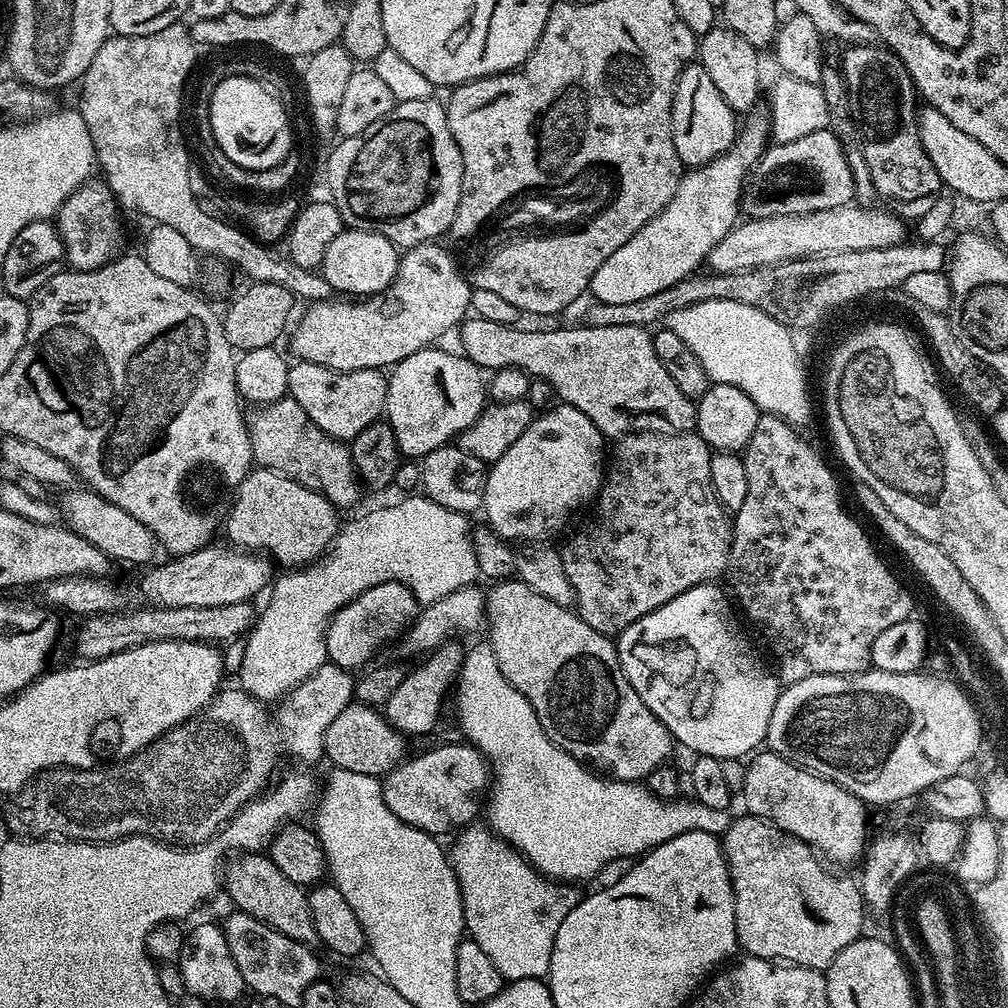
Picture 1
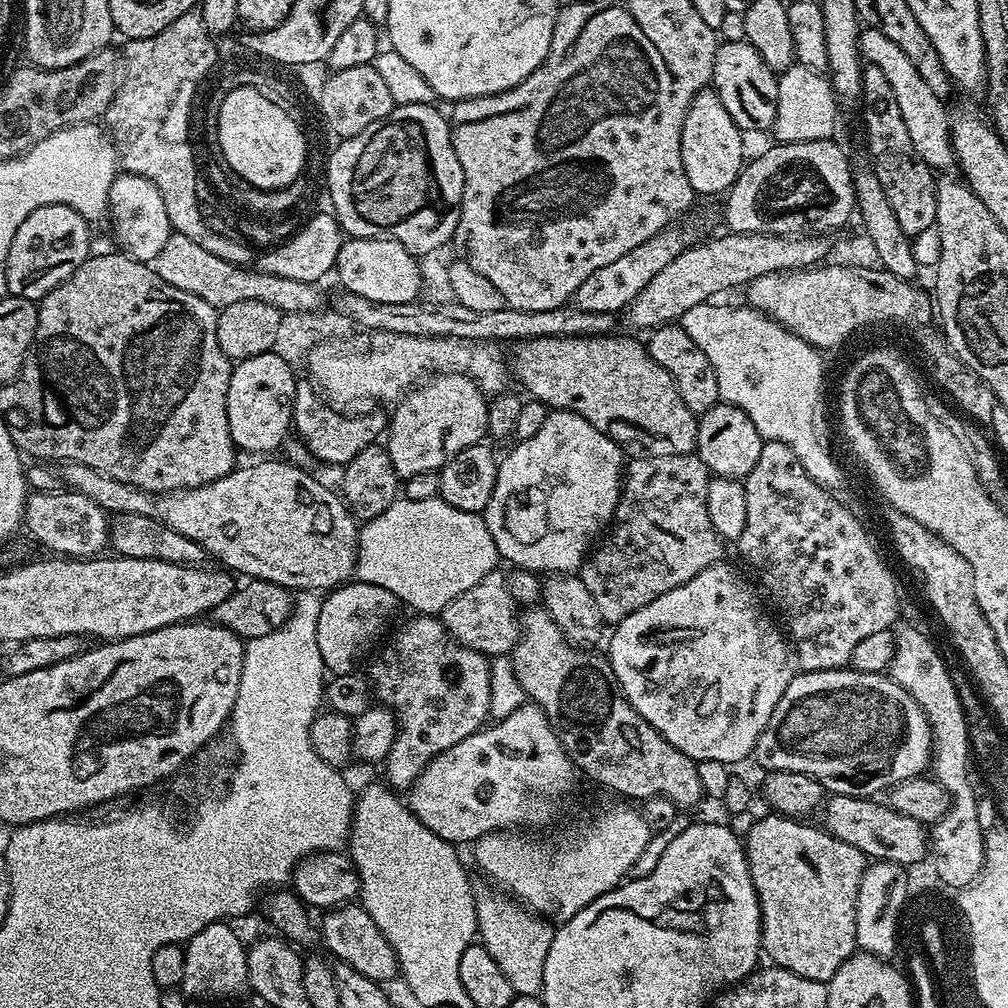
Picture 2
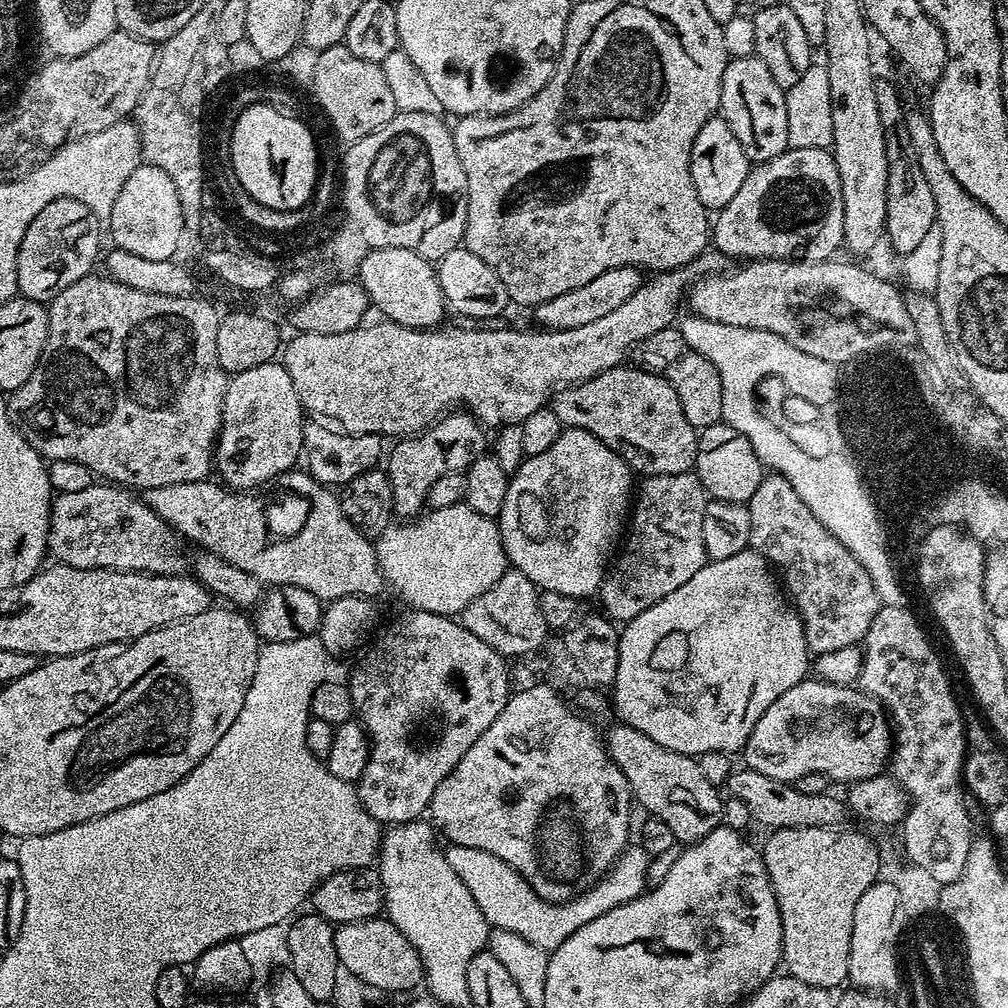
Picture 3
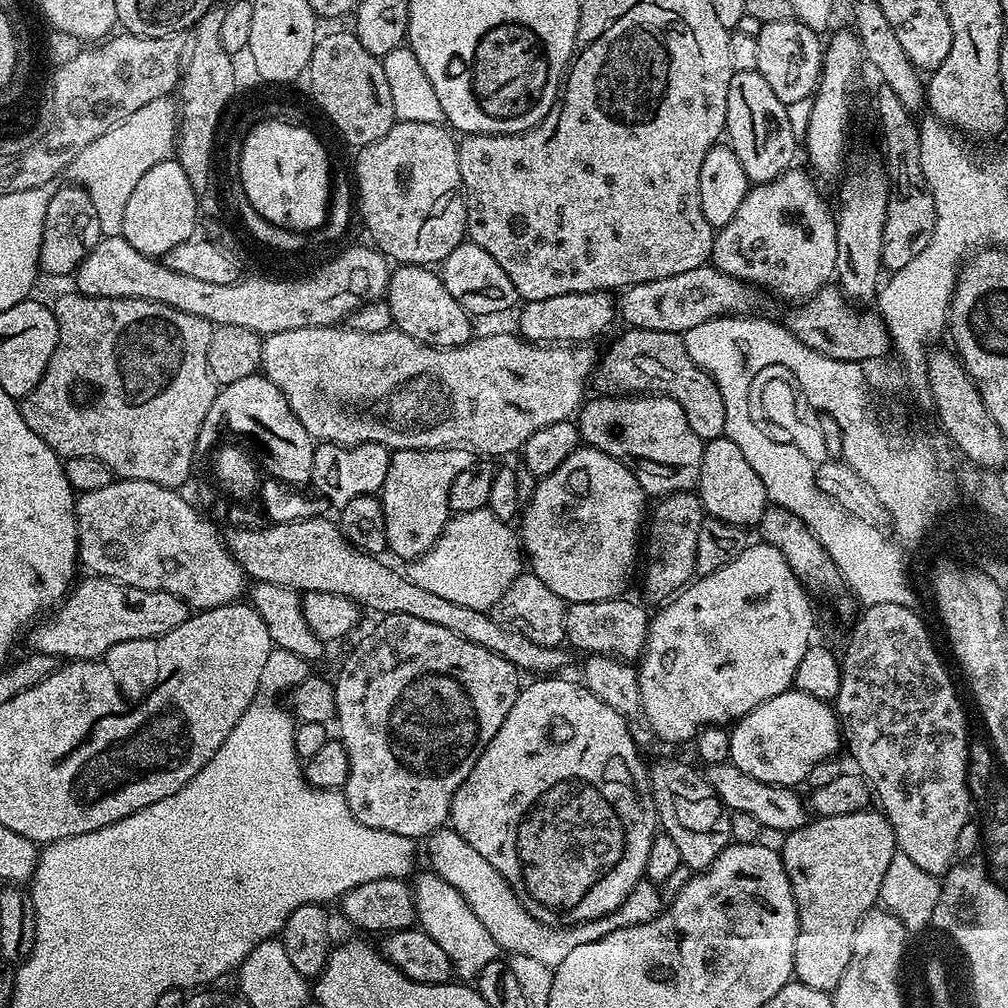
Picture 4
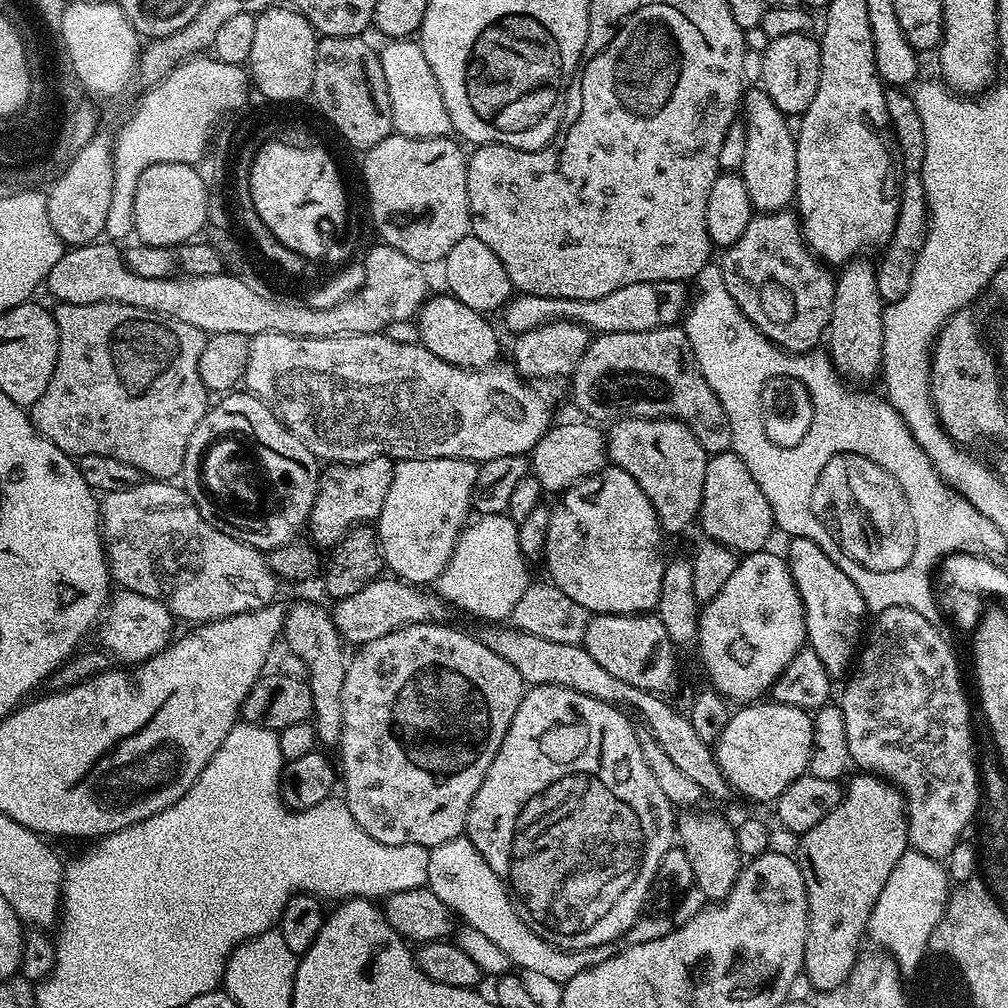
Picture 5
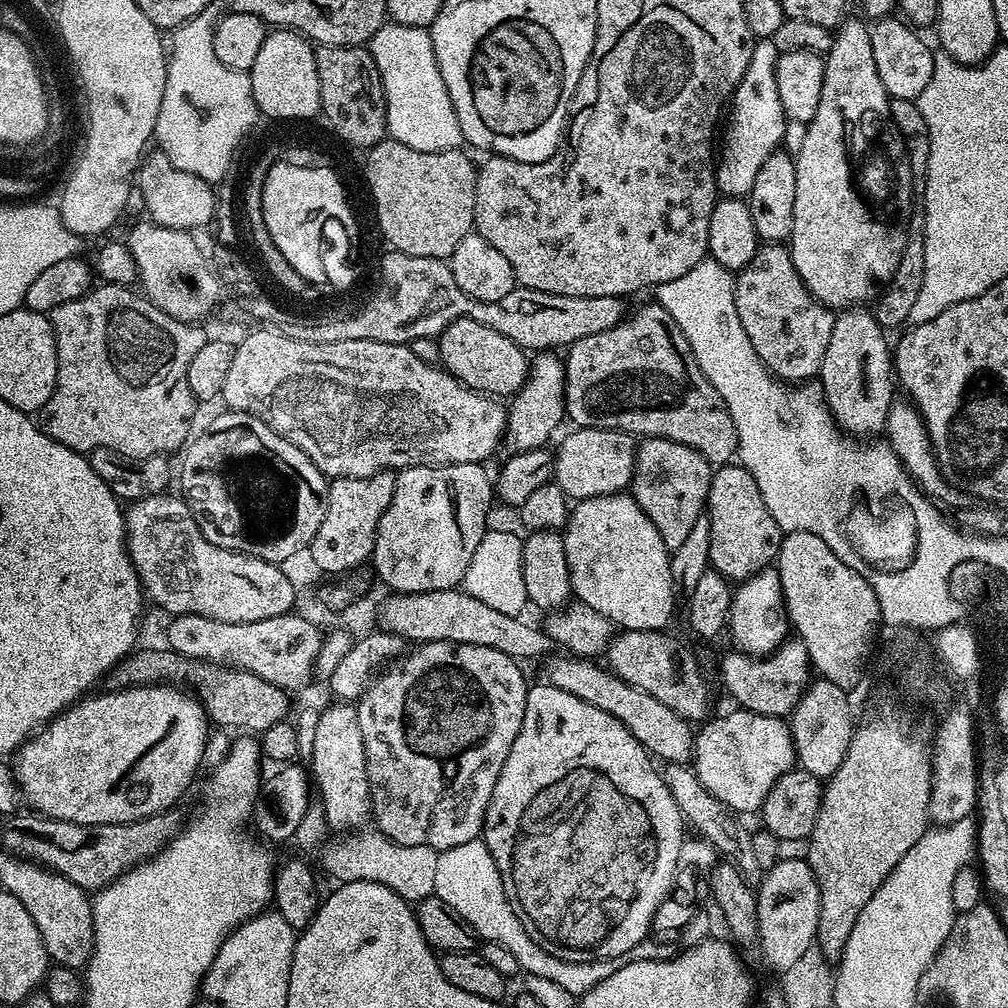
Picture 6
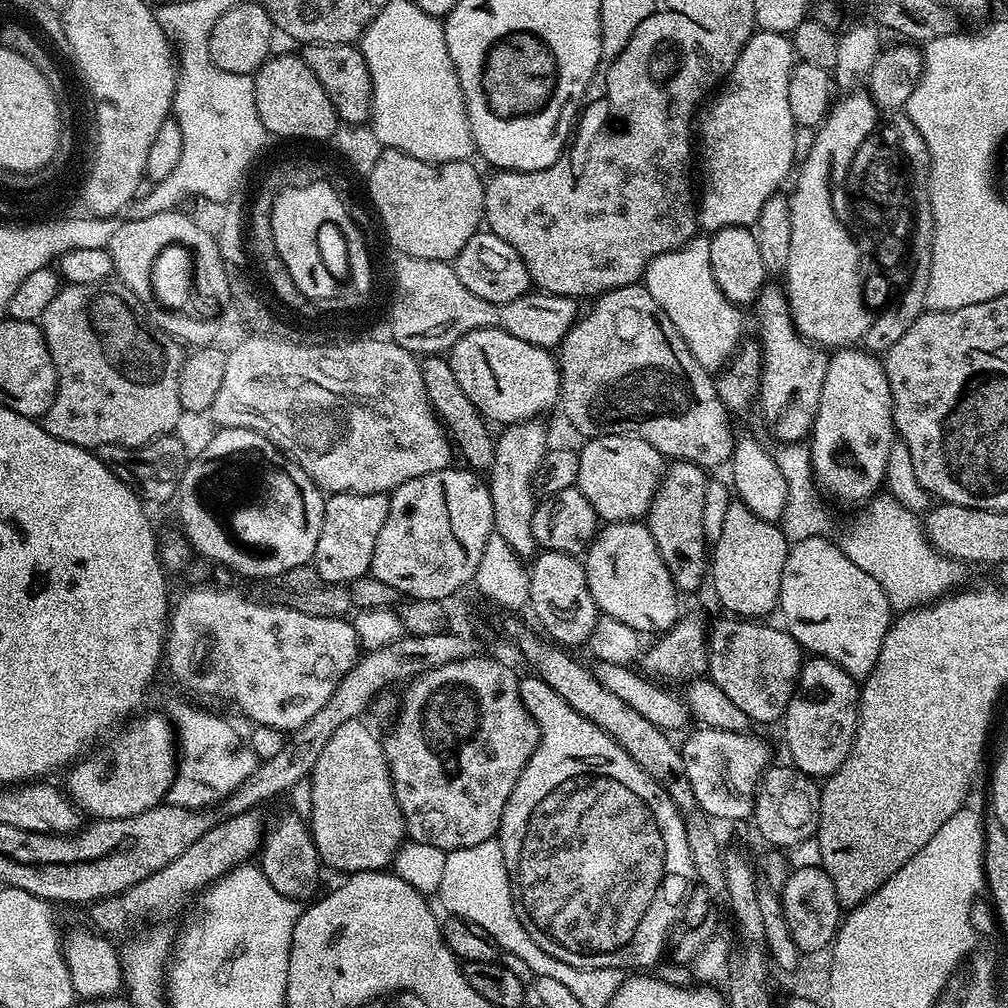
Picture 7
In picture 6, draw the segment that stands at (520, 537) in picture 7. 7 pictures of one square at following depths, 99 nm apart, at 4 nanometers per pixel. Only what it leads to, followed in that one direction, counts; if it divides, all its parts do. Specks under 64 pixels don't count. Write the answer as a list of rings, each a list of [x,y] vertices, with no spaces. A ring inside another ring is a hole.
[[[540,350],[531,357],[528,377],[506,408],[508,423],[502,441],[505,453],[525,452],[545,447],[549,443],[547,440],[555,434],[556,427],[562,422],[565,423],[564,360],[556,356],[559,355],[555,351]]]

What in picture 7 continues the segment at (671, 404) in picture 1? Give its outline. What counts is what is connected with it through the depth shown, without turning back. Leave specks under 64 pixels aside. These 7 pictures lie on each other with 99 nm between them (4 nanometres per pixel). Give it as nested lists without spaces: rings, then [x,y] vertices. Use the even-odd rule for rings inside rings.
[[[685,460],[669,463],[660,482],[659,491],[653,497],[652,505],[648,507],[646,517],[648,529],[658,546],[658,554],[662,554],[662,562],[666,562],[666,570],[670,570],[670,578],[676,583],[681,593],[694,591],[703,580],[705,583],[710,572],[710,556],[706,551],[702,526],[702,506],[706,503],[706,486],[709,479],[709,473],[696,464]]]

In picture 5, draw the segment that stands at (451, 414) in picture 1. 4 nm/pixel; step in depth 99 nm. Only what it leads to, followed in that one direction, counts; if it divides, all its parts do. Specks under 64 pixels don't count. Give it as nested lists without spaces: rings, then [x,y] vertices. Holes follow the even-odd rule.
[[[458,458],[393,463],[390,491],[386,494],[386,502],[382,502],[380,517],[374,522],[380,552],[393,577],[406,584],[428,586],[444,573],[469,519],[476,469],[473,461]]]

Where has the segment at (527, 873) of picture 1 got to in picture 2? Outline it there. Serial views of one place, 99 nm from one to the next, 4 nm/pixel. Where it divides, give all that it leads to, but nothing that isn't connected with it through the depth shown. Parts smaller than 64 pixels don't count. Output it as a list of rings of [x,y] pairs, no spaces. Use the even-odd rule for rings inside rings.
[[[495,887],[476,892],[476,931],[479,943],[498,962],[502,974],[510,978],[517,996],[539,997],[544,991],[546,954],[550,954],[550,942],[554,931],[549,921],[531,913],[522,904],[509,898]]]

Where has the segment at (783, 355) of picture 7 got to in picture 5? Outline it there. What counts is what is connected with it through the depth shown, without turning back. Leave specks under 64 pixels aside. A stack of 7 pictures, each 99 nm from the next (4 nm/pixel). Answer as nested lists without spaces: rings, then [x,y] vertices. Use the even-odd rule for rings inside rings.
[[[792,210],[783,212],[766,212],[753,215],[751,222],[742,232],[742,238],[729,248],[723,249],[718,263],[722,270],[722,278],[726,282],[726,290],[730,290],[730,298],[738,302],[742,314],[772,344],[777,344],[785,352],[813,351],[816,344],[825,339],[830,322],[830,314],[834,306],[834,290],[836,276],[833,269],[825,264],[804,241],[804,231],[800,229],[797,213]]]

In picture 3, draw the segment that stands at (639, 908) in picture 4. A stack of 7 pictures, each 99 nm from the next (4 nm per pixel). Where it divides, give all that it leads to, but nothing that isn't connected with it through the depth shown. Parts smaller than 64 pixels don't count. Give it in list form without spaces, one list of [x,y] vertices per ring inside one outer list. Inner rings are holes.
[[[452,846],[447,849],[446,855],[458,878],[465,883],[466,890],[470,890],[474,902],[478,902],[478,910],[482,910],[489,926],[510,930],[512,934],[518,934],[526,938],[526,942],[534,942],[534,946],[545,950],[562,946],[562,942],[566,942],[574,930],[582,930],[586,922],[594,922],[594,918],[602,918],[602,914],[614,910],[614,906],[622,906],[641,896],[646,890],[644,879],[648,876],[650,863],[650,857],[643,847],[629,846],[608,874],[596,881],[588,891],[567,900],[565,904],[551,904],[528,885],[526,878],[522,878],[514,866],[486,850]]]

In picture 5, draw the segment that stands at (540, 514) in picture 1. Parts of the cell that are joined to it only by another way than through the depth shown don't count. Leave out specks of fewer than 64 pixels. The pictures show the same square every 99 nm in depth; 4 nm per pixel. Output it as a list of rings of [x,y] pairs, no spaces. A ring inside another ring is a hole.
[[[605,466],[599,472],[567,488],[559,497],[556,509],[551,509],[549,532],[542,555],[548,563],[547,579],[556,585],[566,598],[574,598],[589,614],[634,615],[651,613],[660,600],[662,574],[666,563],[660,557],[662,529],[650,498],[626,470]]]

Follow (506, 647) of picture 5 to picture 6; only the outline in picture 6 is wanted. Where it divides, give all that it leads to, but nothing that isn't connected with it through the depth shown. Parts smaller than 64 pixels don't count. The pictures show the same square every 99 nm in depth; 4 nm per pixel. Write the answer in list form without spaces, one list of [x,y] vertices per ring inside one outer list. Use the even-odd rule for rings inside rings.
[[[556,654],[548,662],[547,683],[554,685],[558,690],[566,690],[580,698],[582,702],[590,702],[590,706],[598,706],[598,710],[606,710],[606,714],[618,718],[618,722],[622,722],[622,726],[626,726],[630,734],[634,734],[636,741],[657,761],[664,764],[688,764],[693,759],[693,725],[674,710],[670,710],[665,703],[658,702],[653,694],[627,684],[611,668],[608,666],[602,668],[598,665],[600,663],[592,658]]]

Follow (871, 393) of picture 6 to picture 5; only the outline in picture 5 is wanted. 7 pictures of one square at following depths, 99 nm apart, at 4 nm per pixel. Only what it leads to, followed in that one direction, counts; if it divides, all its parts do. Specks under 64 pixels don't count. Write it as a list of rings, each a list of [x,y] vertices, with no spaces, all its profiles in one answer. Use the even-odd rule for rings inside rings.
[[[857,258],[849,260],[839,269],[834,290],[834,306],[826,333],[826,351],[841,377],[849,381],[872,380],[875,376],[877,379],[881,371],[880,359],[884,341],[882,318],[885,307],[886,301],[878,294],[876,264],[873,261]]]

